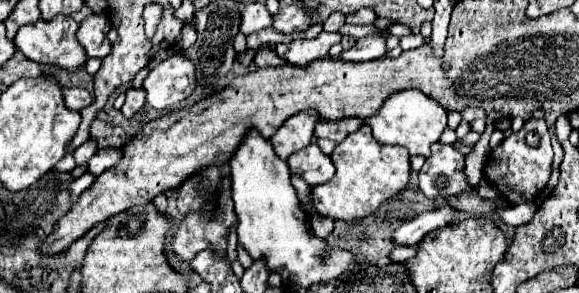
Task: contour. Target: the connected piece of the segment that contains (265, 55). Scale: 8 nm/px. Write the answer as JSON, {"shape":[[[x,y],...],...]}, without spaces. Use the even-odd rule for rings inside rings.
{"shape":[[[262,47],[262,49],[258,51],[258,55],[254,57],[254,61],[256,61],[258,67],[268,67],[268,65],[278,67],[278,65],[286,65],[286,61],[282,61],[282,57],[280,57],[276,51],[268,49],[268,47]]]}

